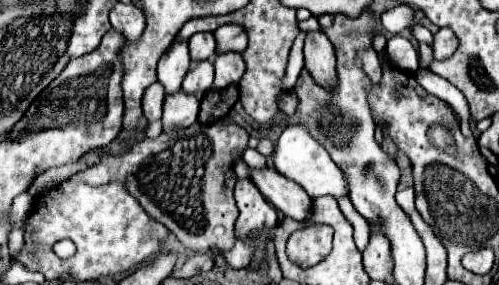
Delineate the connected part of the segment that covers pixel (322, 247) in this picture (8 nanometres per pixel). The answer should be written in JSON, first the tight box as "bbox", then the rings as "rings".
{"bbox":[288,225,332,269],"rings":[[[306,225],[294,231],[288,239],[288,257],[302,269],[318,265],[332,249],[332,227]]]}

